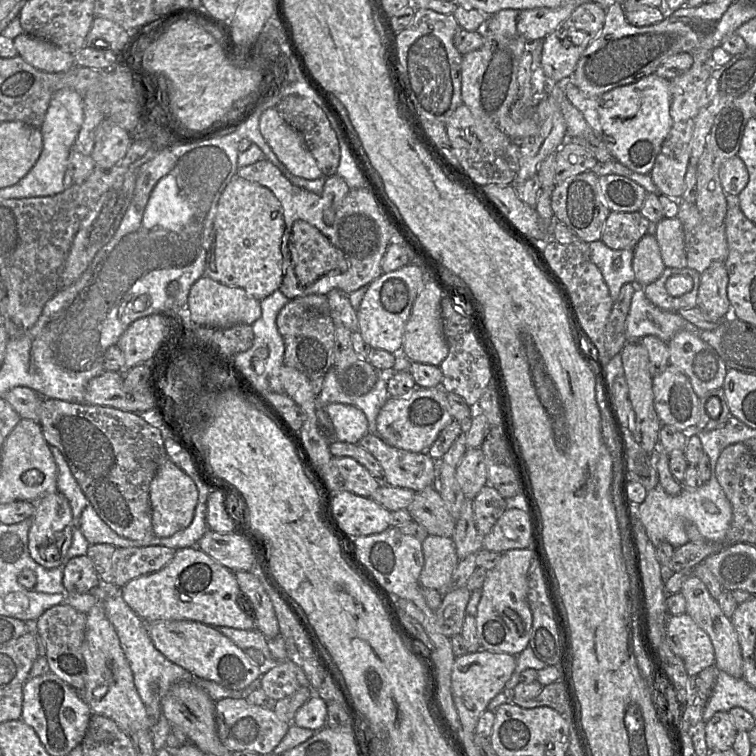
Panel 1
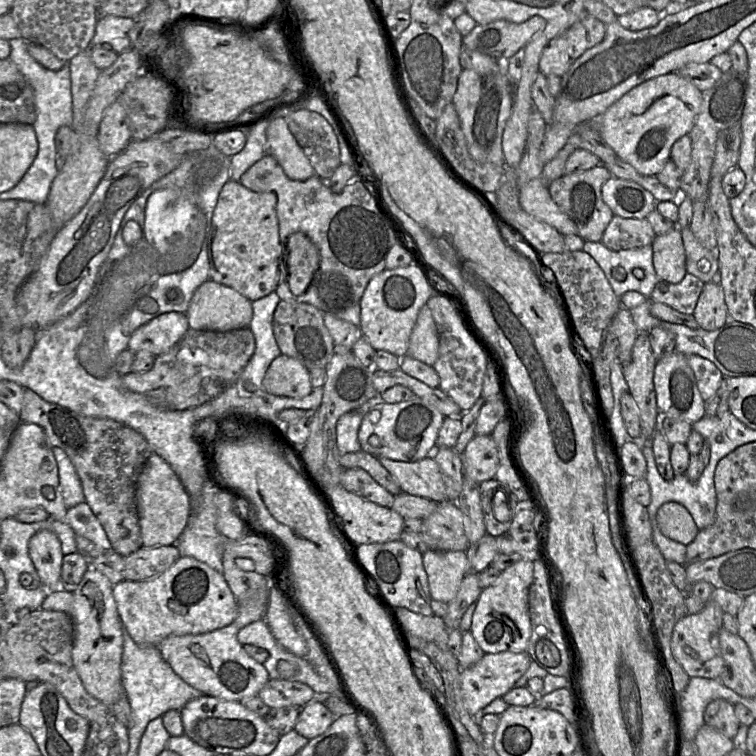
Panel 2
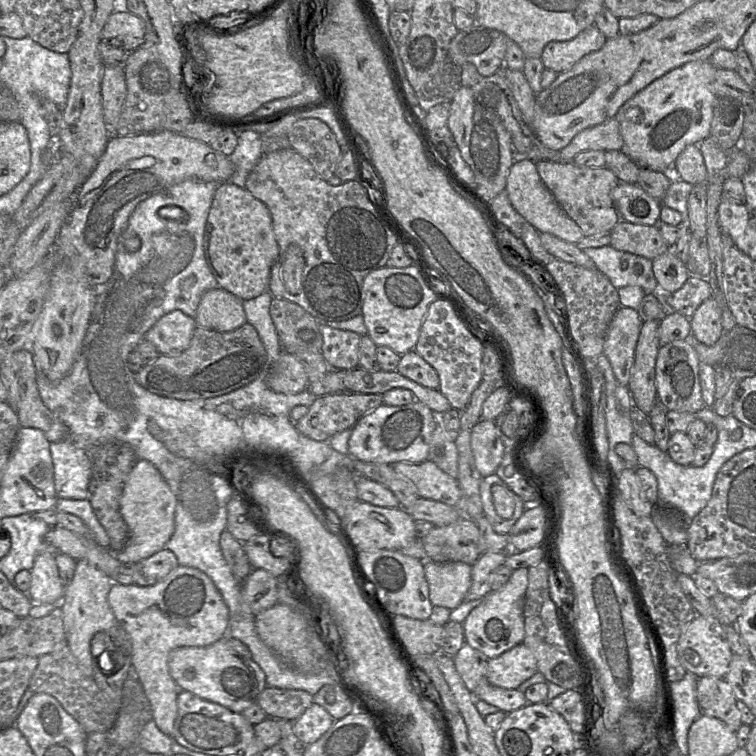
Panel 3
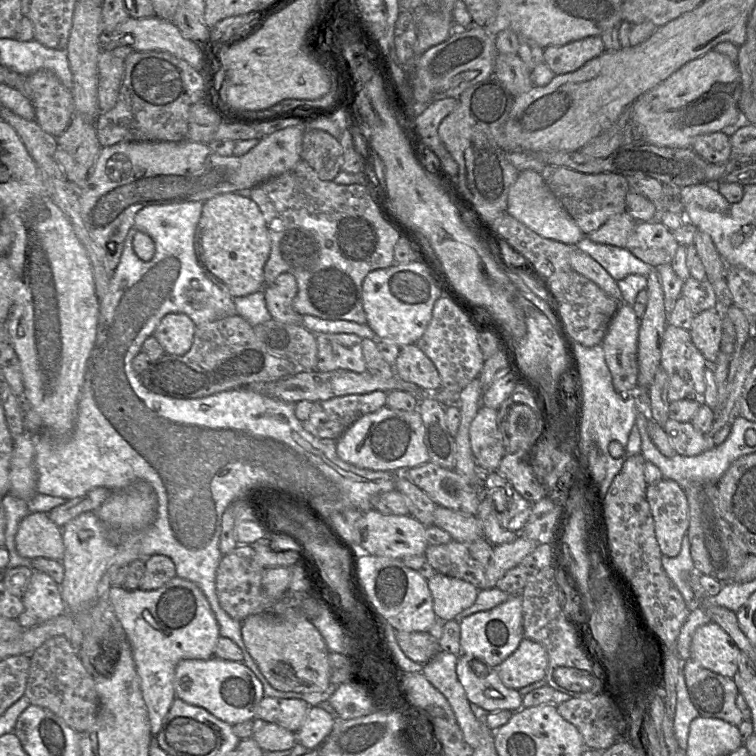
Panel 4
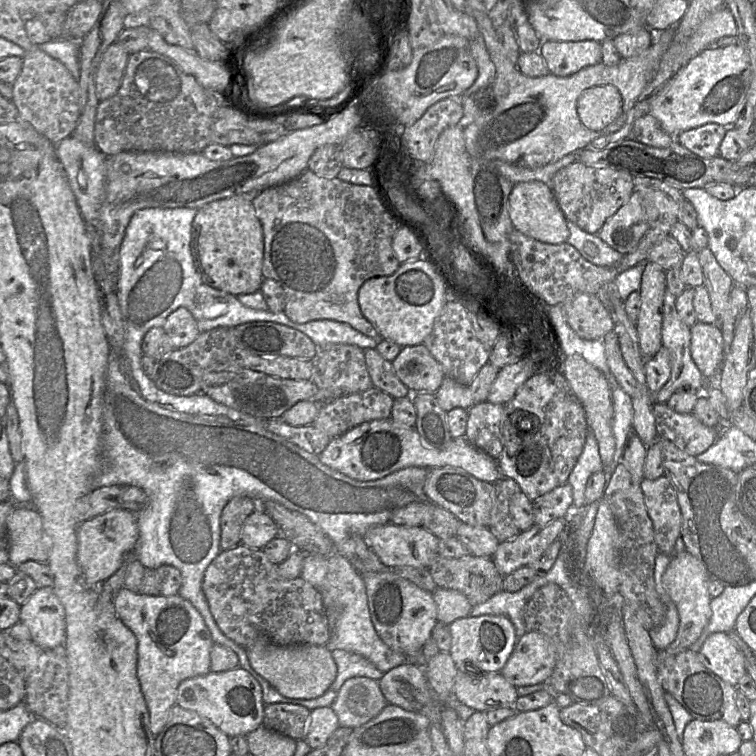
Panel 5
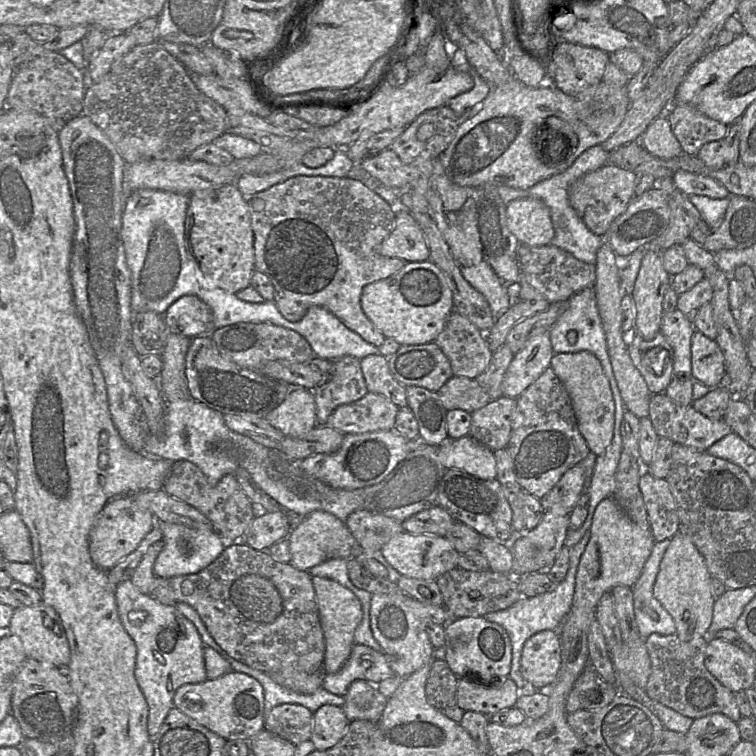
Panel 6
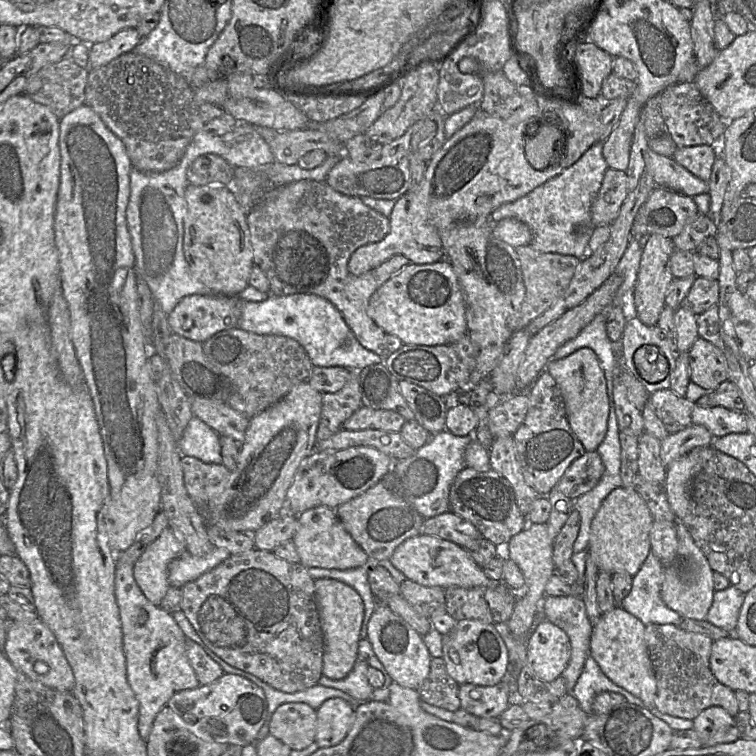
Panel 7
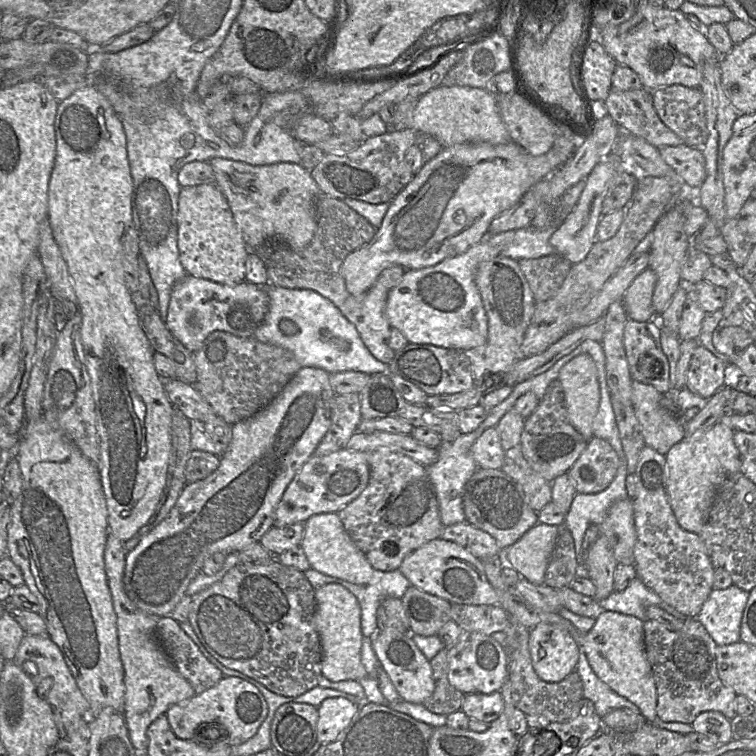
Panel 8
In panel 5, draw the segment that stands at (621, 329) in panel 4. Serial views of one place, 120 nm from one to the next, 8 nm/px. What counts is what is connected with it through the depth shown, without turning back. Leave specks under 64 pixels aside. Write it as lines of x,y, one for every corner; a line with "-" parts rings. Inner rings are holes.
614,330
603,338
607,364
621,388
631,397
638,396
638,382
627,367

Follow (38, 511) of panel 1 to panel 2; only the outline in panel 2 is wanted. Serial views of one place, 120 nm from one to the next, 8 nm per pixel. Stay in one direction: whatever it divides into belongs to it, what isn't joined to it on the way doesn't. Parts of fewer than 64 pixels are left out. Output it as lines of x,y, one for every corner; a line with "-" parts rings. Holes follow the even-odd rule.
40,530
28,543
29,556
40,577
41,586
48,591
61,588
61,569
64,554
58,536
50,530

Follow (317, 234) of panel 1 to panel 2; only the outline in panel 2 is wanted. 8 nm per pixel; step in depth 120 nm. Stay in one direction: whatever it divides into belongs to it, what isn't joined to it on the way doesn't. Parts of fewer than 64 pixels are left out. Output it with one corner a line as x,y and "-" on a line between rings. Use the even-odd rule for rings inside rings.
302,232
288,238
288,285
290,291
299,296
308,288
319,268
320,255
316,245

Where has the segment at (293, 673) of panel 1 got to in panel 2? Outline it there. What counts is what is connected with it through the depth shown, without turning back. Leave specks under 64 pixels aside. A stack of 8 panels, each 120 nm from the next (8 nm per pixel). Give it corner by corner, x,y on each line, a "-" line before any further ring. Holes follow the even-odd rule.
269,679
258,696
270,708
304,706
315,700
315,692
308,685
276,679

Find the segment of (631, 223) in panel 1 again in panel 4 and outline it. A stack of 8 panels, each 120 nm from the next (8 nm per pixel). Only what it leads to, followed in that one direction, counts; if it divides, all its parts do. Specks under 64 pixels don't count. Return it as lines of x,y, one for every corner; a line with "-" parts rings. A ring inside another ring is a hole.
637,222
626,245
634,256
653,268
671,264
679,243
661,222

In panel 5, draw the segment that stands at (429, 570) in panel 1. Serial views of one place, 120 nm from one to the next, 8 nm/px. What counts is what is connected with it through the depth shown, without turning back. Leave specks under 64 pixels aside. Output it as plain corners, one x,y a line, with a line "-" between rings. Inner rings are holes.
437,587
432,592
437,607
437,620
450,625
455,620
470,616
472,606
460,592

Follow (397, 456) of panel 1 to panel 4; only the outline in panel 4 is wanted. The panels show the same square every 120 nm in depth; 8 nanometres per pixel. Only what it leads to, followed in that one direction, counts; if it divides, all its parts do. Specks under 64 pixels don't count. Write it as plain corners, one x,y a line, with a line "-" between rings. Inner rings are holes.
427,462
410,468
403,474
436,505
458,513
477,515
483,490
472,487
454,469
448,470

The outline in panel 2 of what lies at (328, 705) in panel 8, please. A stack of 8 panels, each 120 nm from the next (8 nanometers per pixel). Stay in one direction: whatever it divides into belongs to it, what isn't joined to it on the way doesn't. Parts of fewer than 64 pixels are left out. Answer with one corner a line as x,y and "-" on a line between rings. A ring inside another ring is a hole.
310,701
301,708
294,730
311,740
323,734
334,722
334,715
319,701

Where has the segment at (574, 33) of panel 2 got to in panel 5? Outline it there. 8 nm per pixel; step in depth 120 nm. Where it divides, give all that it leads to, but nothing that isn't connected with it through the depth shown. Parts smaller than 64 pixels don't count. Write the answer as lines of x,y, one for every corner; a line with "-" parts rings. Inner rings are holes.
543,41
540,54
549,72
559,77
567,77
581,69
602,62
602,43
584,41

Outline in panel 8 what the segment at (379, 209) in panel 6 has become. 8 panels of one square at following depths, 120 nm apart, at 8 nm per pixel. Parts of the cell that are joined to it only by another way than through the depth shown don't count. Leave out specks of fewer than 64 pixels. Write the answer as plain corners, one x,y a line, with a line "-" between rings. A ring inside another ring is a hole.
322,194
317,199
315,208
316,231
313,240
305,248
293,250
282,242
269,241
255,249
255,253
266,267
269,284
290,289
311,289
329,299
342,315
355,326
362,342
370,353
380,362
389,364
395,356
395,351
389,346
391,326
385,315
385,306
389,291
398,284
406,269
401,265
389,266
380,273
375,283
366,293
359,296
352,295
347,290
344,278
341,275
342,264
350,253
370,243
374,239
378,228
375,228
367,219
338,198

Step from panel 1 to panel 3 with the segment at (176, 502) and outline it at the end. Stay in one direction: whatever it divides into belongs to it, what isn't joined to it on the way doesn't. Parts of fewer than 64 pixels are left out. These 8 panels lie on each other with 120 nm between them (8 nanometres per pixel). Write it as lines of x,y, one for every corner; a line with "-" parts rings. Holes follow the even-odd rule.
139,459
130,471
120,498
120,513
129,529
129,539
124,548
114,553
121,563
137,563
165,548
175,530
176,499
160,471
151,462

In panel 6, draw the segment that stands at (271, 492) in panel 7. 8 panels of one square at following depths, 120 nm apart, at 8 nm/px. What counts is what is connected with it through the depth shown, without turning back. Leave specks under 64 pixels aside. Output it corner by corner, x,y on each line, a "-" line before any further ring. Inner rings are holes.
291,388
285,400
269,412
265,419
285,436
304,436
318,425
313,391

